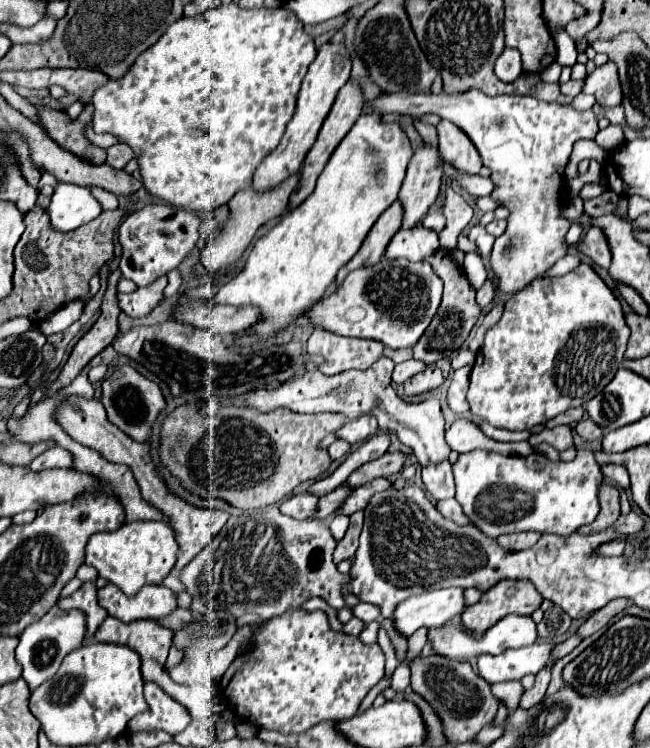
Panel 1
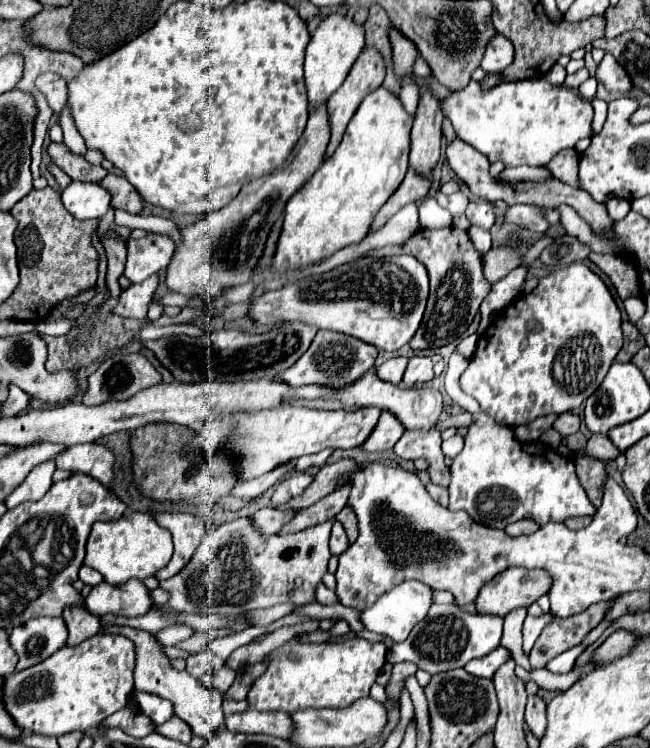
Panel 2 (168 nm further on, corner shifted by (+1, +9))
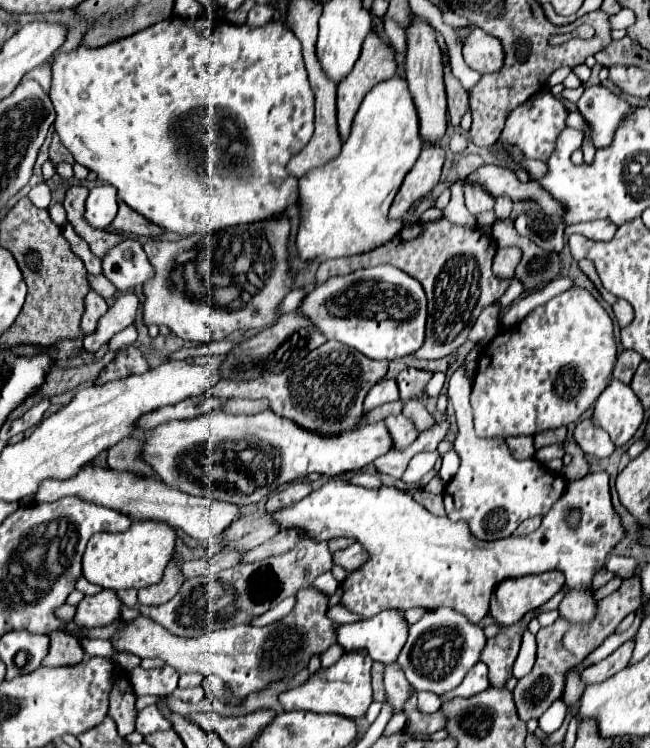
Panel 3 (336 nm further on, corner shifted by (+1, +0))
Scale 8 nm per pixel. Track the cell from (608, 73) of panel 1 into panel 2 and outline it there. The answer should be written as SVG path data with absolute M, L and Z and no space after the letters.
M605 54L605 58L601 60L601 64L597 66L597 74L595 74L597 82L601 82L609 92L629 92L631 90L631 80L629 76L623 72L623 68L613 60L611 54Z

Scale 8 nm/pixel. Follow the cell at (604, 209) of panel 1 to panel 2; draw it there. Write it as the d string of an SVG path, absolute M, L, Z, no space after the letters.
M573 148L561 150L549 164L547 168L551 170L551 174L555 178L559 178L561 182L567 182L571 186L579 188L578 180L578 158L575 156Z

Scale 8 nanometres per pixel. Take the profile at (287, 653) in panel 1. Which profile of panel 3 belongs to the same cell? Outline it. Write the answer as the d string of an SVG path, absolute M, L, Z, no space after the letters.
M345 653L333 667L321 669L307 679L305 685L281 693L279 701L287 709L301 709L313 713L335 713L349 719L365 717L373 695L371 695L371 657L361 653Z

